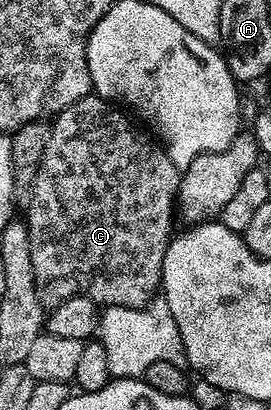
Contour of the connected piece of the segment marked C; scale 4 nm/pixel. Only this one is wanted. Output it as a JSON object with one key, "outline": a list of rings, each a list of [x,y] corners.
{"outline":[[[90,94],[79,98],[79,102],[75,102],[58,112],[52,121],[47,146],[43,150],[41,165],[33,179],[33,187],[28,193],[28,196],[30,195],[29,216],[27,215],[29,241],[31,242],[31,266],[35,274],[35,286],[39,294],[39,302],[46,309],[54,308],[59,302],[67,302],[67,298],[75,298],[76,296],[91,298],[98,306],[105,308],[141,308],[158,295],[161,286],[163,258],[169,241],[175,235],[173,216],[175,220],[175,209],[178,207],[177,187],[181,184],[181,172],[178,165],[171,162],[171,158],[164,147],[157,142],[152,144],[124,114],[126,115],[120,107],[114,106],[108,99]]]}

